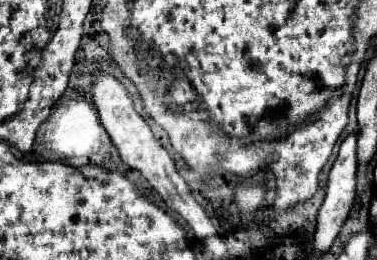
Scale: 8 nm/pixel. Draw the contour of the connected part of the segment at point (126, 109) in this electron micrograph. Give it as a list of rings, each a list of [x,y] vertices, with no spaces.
[[[98,72],[96,80],[94,80],[94,86],[92,86],[92,92],[94,92],[94,104],[98,108],[98,114],[100,114],[100,120],[112,140],[112,144],[116,146],[120,158],[124,164],[128,164],[130,168],[134,170],[140,170],[142,176],[150,182],[150,186],[162,196],[162,200],[166,202],[166,206],[174,212],[178,212],[186,222],[188,226],[194,230],[196,238],[198,240],[204,240],[208,236],[218,236],[218,230],[214,228],[214,224],[210,222],[208,214],[204,212],[204,208],[194,200],[192,192],[190,192],[190,186],[184,182],[184,178],[180,178],[180,174],[176,172],[176,166],[170,158],[170,154],[164,150],[164,146],[154,138],[150,126],[146,124],[146,120],[136,114],[134,110],[134,104],[132,104],[132,98],[130,94],[126,92],[126,88],[110,74],[106,72]]]

